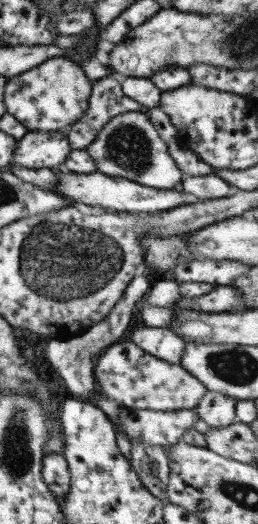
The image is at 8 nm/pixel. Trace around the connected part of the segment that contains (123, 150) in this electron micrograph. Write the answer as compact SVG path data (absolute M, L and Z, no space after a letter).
M125 111L115 115L86 150L95 160L97 171L113 177L123 177L147 187L159 190L180 188L185 177L149 117L141 111Z

